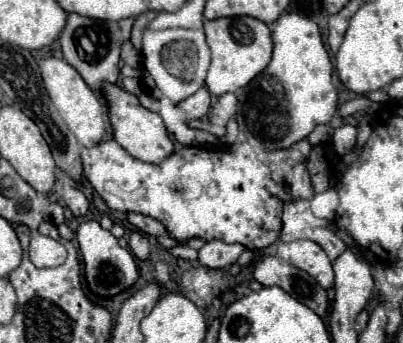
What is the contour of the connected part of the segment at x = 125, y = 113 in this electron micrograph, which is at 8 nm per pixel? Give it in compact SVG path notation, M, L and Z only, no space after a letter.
M110 85L104 87L102 91L106 107L108 107L108 121L110 121L110 129L112 129L112 137L136 159L146 161L146 163L160 163L166 157L170 157L174 153L174 141L170 139L166 125L162 121L162 117L158 113L148 111L146 107L140 105L138 97L124 91L118 85Z

